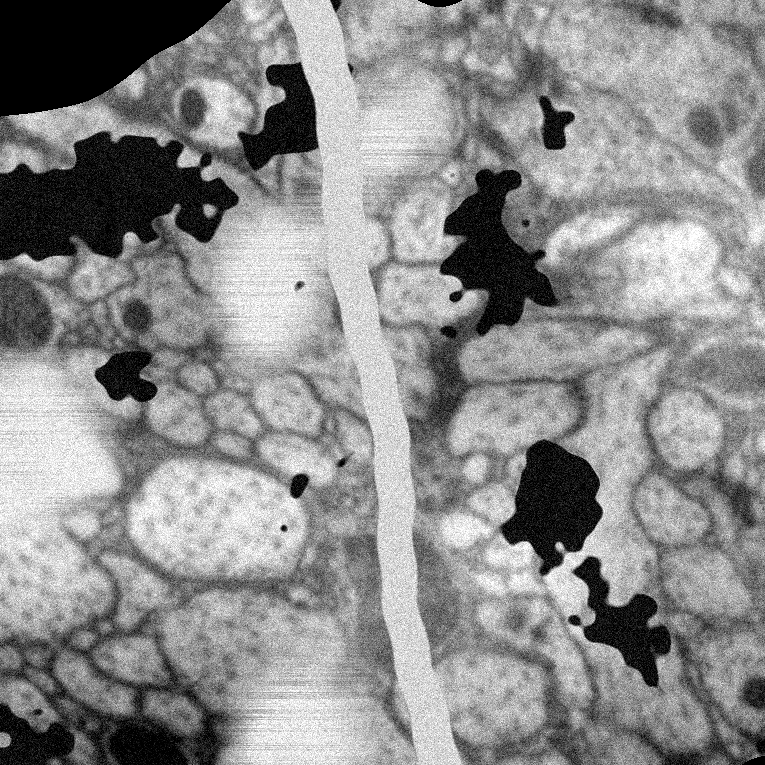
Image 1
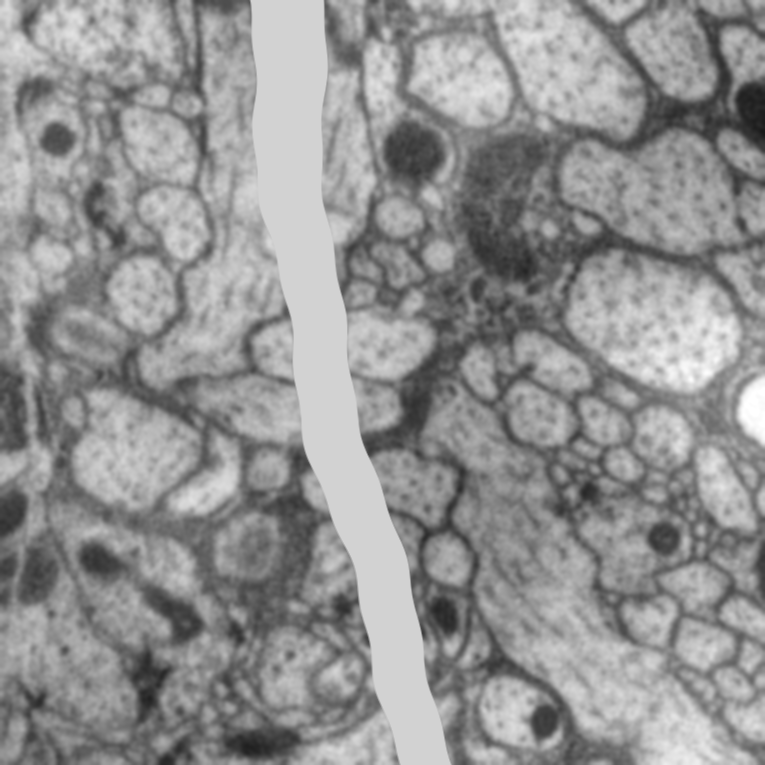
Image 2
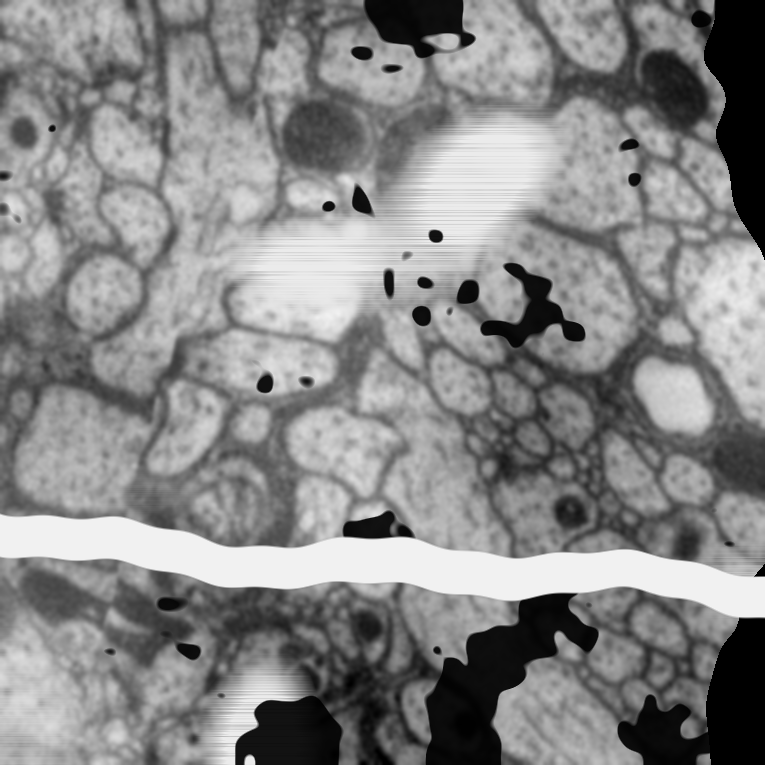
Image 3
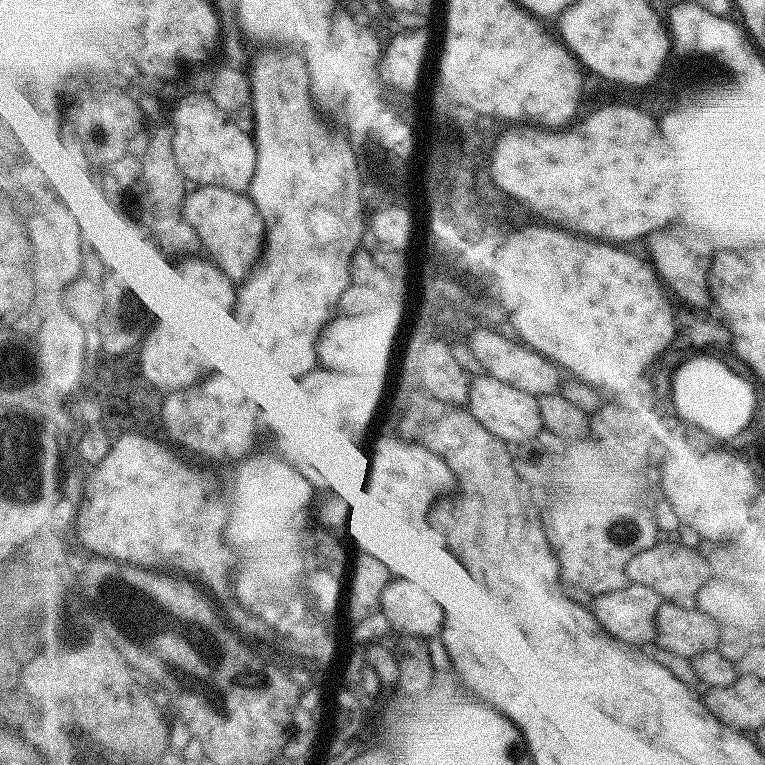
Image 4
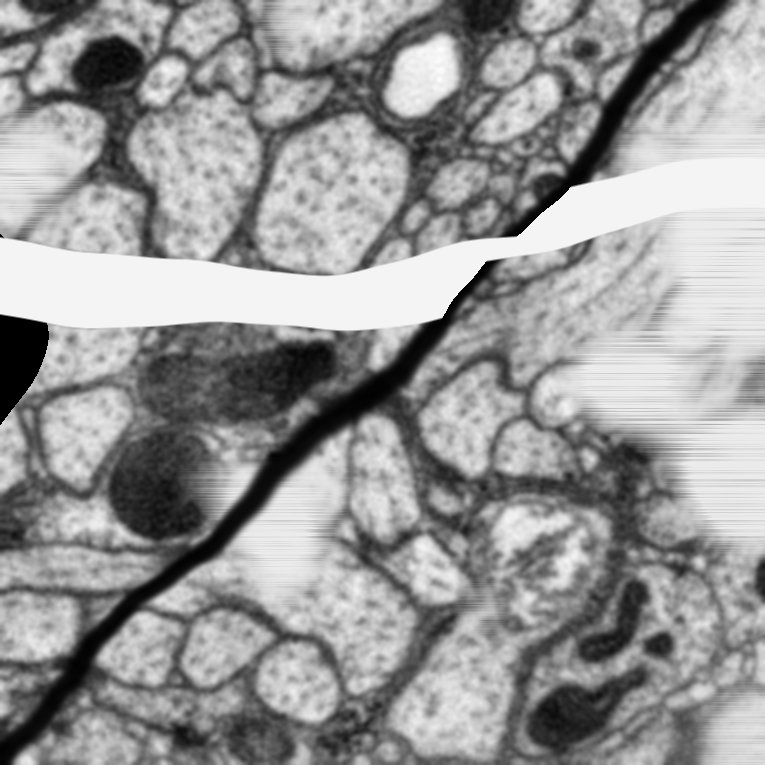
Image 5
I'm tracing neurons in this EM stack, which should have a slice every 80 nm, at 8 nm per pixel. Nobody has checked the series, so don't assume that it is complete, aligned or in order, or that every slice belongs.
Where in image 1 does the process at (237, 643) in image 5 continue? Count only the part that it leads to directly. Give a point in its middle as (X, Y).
(669, 519)

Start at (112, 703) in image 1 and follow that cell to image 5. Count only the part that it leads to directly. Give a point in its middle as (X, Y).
(198, 27)

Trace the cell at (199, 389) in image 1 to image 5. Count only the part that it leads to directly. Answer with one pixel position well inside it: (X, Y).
(478, 219)

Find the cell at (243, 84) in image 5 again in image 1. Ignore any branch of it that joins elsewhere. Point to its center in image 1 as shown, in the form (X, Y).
(131, 658)

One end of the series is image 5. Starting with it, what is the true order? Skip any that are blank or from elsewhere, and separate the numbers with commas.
5, 4, 3, 2, 1

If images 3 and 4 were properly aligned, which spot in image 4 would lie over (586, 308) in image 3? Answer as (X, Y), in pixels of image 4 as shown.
(612, 311)

